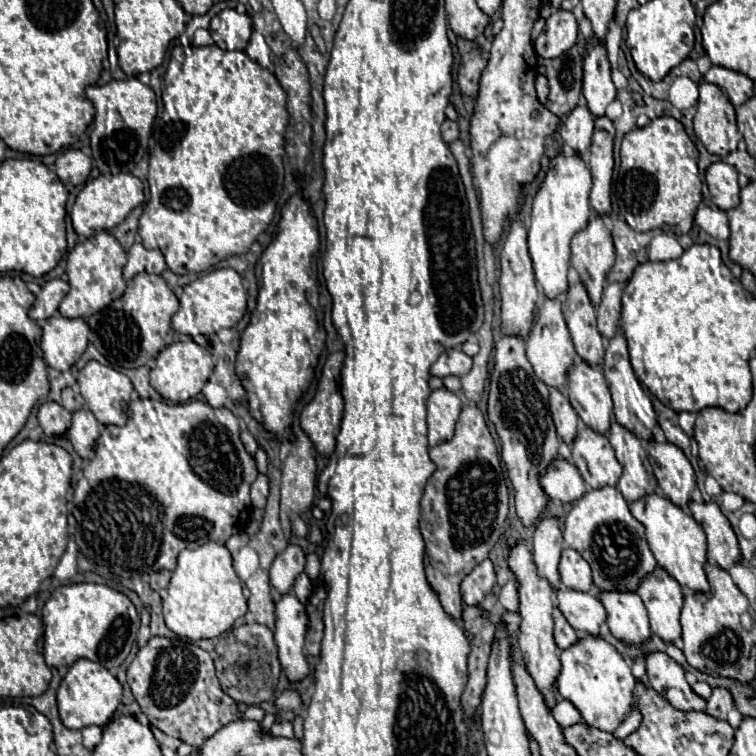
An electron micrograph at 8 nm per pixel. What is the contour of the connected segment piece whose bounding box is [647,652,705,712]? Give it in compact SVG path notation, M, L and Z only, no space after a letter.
M655 652L647 656L647 676L649 686L661 694L673 708L679 710L703 710L705 700L695 696L691 686L685 680L683 668L673 662L667 654Z

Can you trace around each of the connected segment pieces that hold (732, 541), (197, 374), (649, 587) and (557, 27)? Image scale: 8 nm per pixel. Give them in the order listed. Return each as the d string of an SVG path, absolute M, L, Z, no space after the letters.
M715 502L691 504L691 514L707 536L707 554L723 570L729 570L741 560L737 536Z
M175 342L159 352L155 358L155 366L151 368L151 386L169 402L181 404L189 398L197 396L203 390L203 384L213 372L213 358L207 350L203 350L197 342Z
M657 566L655 572L641 582L637 594L649 612L653 634L663 642L677 642L681 638L679 614L685 598L683 588L661 566Z
M563 8L553 10L547 18L543 32L535 40L535 50L543 58L561 56L577 42L577 20L573 12Z

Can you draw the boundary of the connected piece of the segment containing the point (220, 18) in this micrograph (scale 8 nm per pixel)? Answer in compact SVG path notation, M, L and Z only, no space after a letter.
M223 10L213 16L209 26L211 38L223 50L245 50L251 38L251 18L237 10Z

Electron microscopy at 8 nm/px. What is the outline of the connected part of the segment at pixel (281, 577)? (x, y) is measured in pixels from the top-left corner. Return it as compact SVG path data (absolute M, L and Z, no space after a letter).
M289 544L285 552L273 560L273 566L269 570L269 584L277 590L279 596L283 596L291 592L295 578L303 570L305 570L305 552L299 546Z

